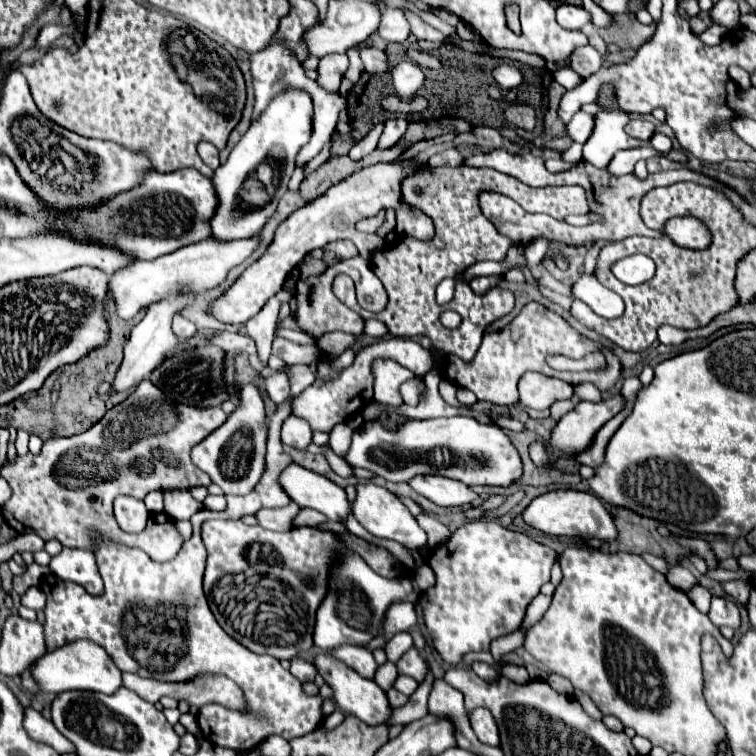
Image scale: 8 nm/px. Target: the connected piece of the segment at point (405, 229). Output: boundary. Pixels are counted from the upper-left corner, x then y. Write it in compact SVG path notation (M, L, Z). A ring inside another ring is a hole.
M402 158L402 160L394 160L394 162L386 162L386 164L382 162L382 164L366 166L358 172L354 172L352 176L348 176L346 180L334 184L324 196L298 208L278 226L274 240L268 246L268 250L264 252L264 256L260 256L254 264L250 264L220 298L212 300L208 306L208 312L224 324L244 324L246 320L256 316L260 312L260 308L282 288L286 276L290 274L290 270L294 266L298 266L298 262L303 259L304 255L316 248L324 248L328 242L334 242L334 240L349 239L353 241L359 254L364 259L370 260L375 252L384 248L385 238L377 233L367 234L357 231L356 222L362 218L374 216L374 208L382 210L382 208L392 206L396 212L396 222L398 222L398 236L412 236L416 240L428 242L430 238L434 238L434 224L432 224L430 216L426 216L422 210L406 204L402 200L402 192L400 192L402 180L422 172L424 168L430 168L430 164L420 162L416 158Z

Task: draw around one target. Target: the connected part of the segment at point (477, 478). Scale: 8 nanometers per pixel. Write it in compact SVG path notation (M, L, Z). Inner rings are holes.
M452 416L434 420L412 420L404 424L398 432L390 432L380 424L366 422L352 436L352 446L346 460L352 466L366 468L392 482L408 482L416 474L438 474L452 480L462 480L466 486L512 486L522 478L522 458L506 436L506 432L496 424L482 424L476 418ZM484 460L484 466L478 462Z

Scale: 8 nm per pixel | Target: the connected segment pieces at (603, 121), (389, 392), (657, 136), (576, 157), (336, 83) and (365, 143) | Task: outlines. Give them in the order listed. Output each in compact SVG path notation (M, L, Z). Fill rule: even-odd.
M602 84L596 104L604 110L598 110L594 114L594 130L584 144L584 160L590 160L594 166L608 166L618 150L648 144L624 132L624 126L629 122L628 114L618 106L614 90L616 88L610 88L610 84Z
M374 360L372 362L372 374L374 374L374 400L390 404L390 406L402 406L402 394L400 386L406 380L412 380L412 372L404 366L400 366L394 360Z
M654 132L654 136L650 138L650 144L652 144L656 150L660 150L660 152L672 150L672 140L670 140L666 134L662 134L662 132Z
M573 143L572 147L562 154L562 160L567 163L576 163L580 161L582 159L582 148L582 144Z
M346 54L324 56L324 58L320 58L320 64L318 64L316 82L328 92L338 92L346 70L348 70L348 56Z
M376 124L376 126L350 150L348 156L350 156L352 160L362 160L366 154L370 154L370 152L376 148L380 134L382 134L382 124Z

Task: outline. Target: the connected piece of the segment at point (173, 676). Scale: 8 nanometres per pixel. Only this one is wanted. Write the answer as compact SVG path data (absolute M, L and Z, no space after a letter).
M304 364L290 366L288 374L290 396L284 404L278 406L276 414L270 418L266 470L260 482L244 498L228 496L228 506L224 512L198 510L192 516L192 538L184 542L182 550L174 560L156 562L144 550L112 544L92 532L93 543L98 548L94 555L99 563L100 576L104 580L102 596L92 596L76 582L66 582L62 578L54 578L52 574L40 580L40 588L46 594L46 652L84 638L100 644L122 672L136 674L140 670L140 676L144 678L156 678L166 682L192 680L194 676L204 672L224 674L234 680L244 692L246 710L240 712L218 704L206 704L198 712L198 724L206 740L236 752L248 752L256 748L270 734L284 736L286 740L304 736L316 730L322 722L322 698L304 696L302 684L288 670L284 670L274 656L250 652L234 638L230 638L216 624L202 592L202 572L206 564L206 548L200 540L202 522L208 518L240 518L244 514L256 514L260 508L282 508L292 502L278 482L282 470L292 462L292 458L282 452L280 426L282 420L292 414L292 400L316 378L310 366Z

